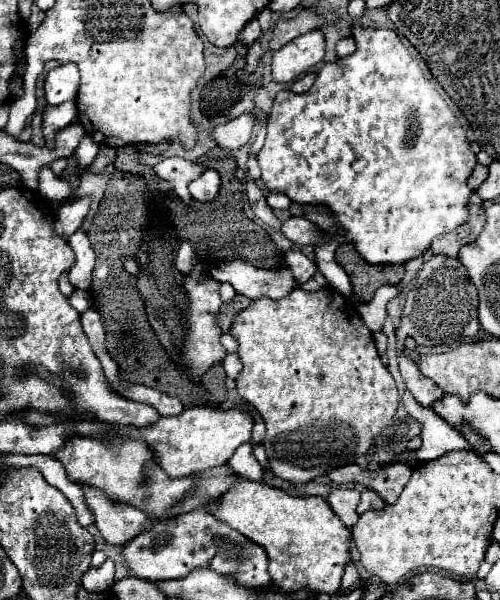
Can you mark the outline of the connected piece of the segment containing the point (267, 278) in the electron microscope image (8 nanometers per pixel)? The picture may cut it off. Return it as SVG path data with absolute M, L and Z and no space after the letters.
M229 258L221 262L215 268L215 278L219 282L231 284L237 294L252 300L263 296L279 300L289 296L289 292L293 292L295 288L299 288L299 282L288 268L275 273L259 270L243 258Z

